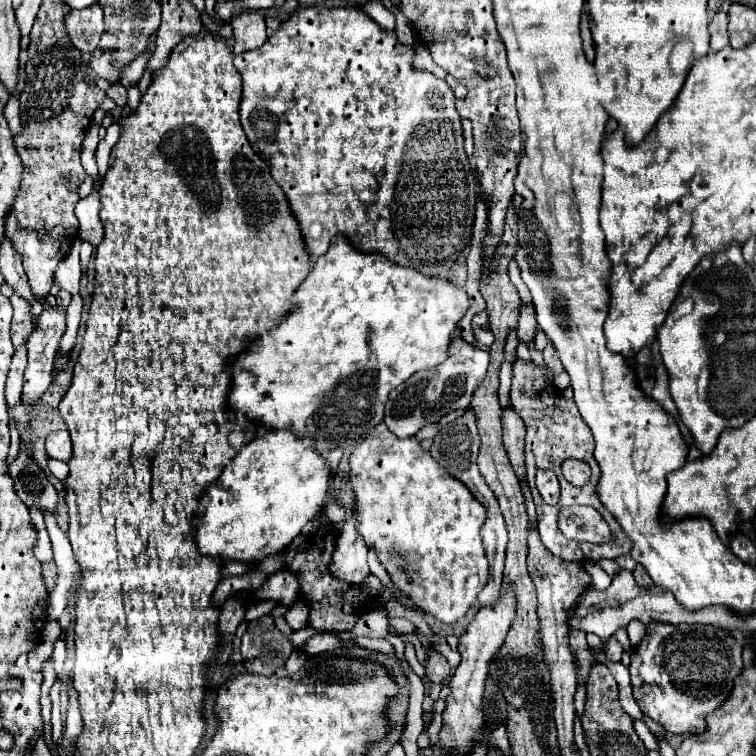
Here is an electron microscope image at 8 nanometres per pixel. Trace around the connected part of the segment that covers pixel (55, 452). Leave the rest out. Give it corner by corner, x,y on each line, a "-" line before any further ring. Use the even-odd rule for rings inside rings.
58,430
58,432
50,432
46,436
46,452
50,458
68,462
72,458
72,442
70,442
70,434
66,430

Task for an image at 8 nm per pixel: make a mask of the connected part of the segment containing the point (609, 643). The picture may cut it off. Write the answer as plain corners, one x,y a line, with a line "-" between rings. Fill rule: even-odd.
615,638
608,639
605,643
605,655
612,662
621,661
624,652
622,646

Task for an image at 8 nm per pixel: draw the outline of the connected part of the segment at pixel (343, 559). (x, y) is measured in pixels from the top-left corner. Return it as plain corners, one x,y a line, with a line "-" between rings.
350,516
342,528
342,534
336,538
334,562
330,558
328,570
334,578
348,584
362,584
370,574
368,570
368,548
362,536
356,532
356,518

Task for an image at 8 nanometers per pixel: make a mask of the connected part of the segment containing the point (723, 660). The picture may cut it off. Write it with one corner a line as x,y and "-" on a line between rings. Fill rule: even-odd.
652,622
646,626
644,640
634,646
630,658
630,676
634,698
642,712
660,722
670,734
702,734
706,716
728,700
742,664
744,646
730,630
712,624
680,624
668,626

